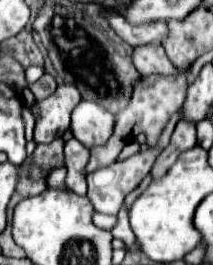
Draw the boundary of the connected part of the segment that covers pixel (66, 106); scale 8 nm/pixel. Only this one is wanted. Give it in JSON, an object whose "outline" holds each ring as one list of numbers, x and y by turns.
{"outline":[[58,87,50,97,38,101,38,119,34,127,36,143,50,143,56,137,62,137,70,127,70,113,80,101,76,87]]}

